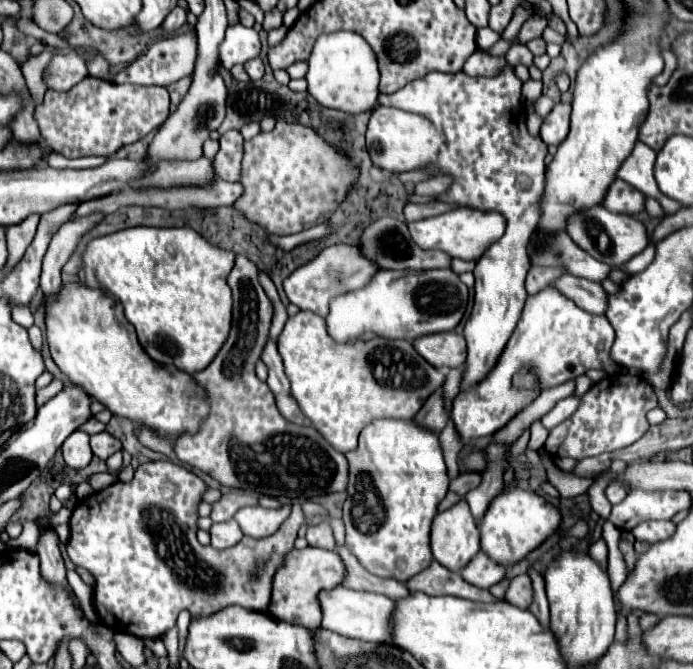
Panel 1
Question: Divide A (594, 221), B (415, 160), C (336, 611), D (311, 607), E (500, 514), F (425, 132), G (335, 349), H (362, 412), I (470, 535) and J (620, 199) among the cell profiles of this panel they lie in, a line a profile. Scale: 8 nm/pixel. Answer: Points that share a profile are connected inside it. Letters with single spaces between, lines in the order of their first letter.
A
B F
C
D
E
G H
I
J

